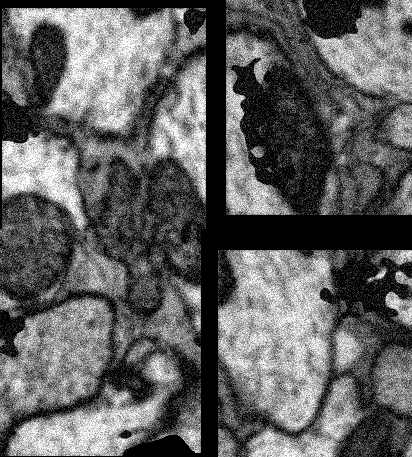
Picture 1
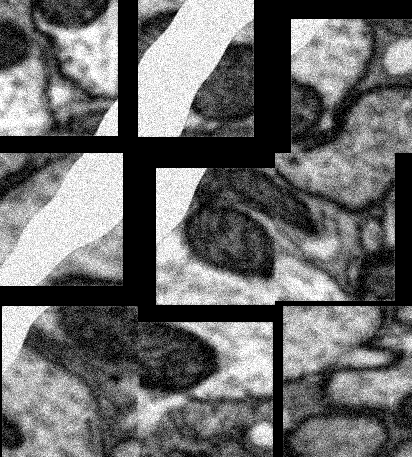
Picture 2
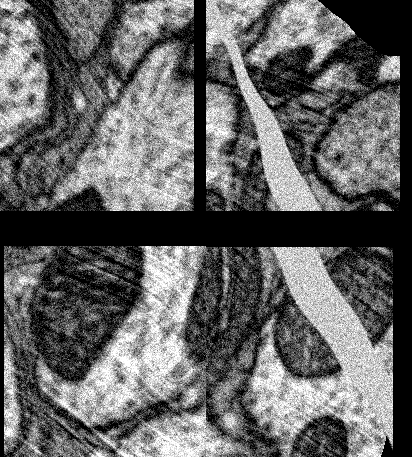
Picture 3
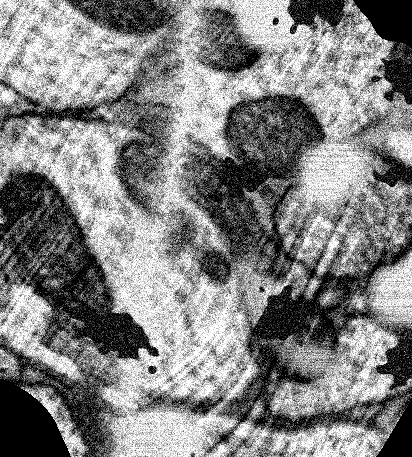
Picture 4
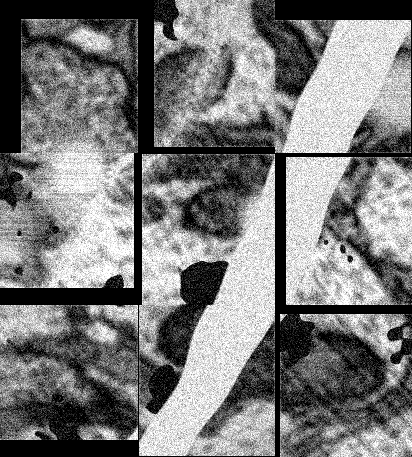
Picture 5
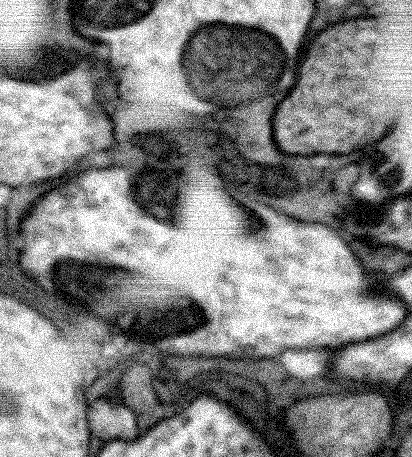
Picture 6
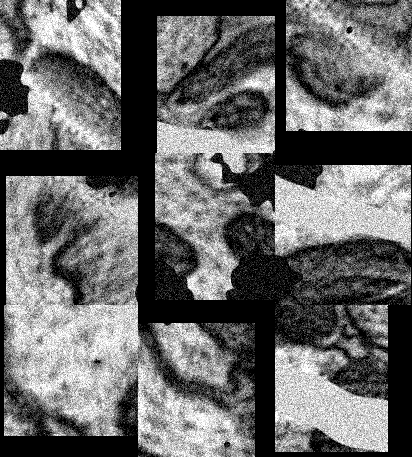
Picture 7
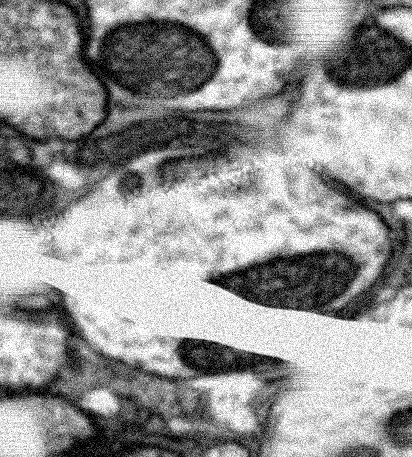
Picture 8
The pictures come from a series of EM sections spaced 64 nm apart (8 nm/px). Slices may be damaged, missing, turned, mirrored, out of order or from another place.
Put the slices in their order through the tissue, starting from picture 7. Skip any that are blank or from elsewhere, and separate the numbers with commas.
7, 5, 4, 8, 2, 3, 6, 1

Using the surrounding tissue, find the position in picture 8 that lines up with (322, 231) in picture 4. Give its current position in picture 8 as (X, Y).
(58, 103)

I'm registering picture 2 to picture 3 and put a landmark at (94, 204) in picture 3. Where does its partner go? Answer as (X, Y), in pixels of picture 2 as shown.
(215, 363)

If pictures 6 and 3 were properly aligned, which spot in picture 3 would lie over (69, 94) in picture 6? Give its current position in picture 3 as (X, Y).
(224, 451)

